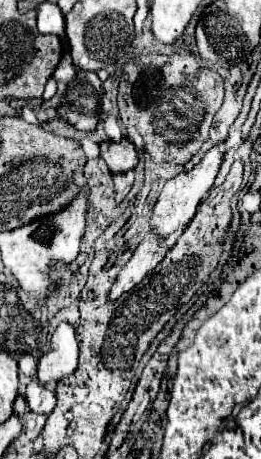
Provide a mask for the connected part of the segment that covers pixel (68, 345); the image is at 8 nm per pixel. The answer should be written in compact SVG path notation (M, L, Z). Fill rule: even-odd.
M60 322L52 334L50 352L40 358L38 364L38 380L42 384L58 382L70 376L78 366L78 338L74 326L68 322Z

